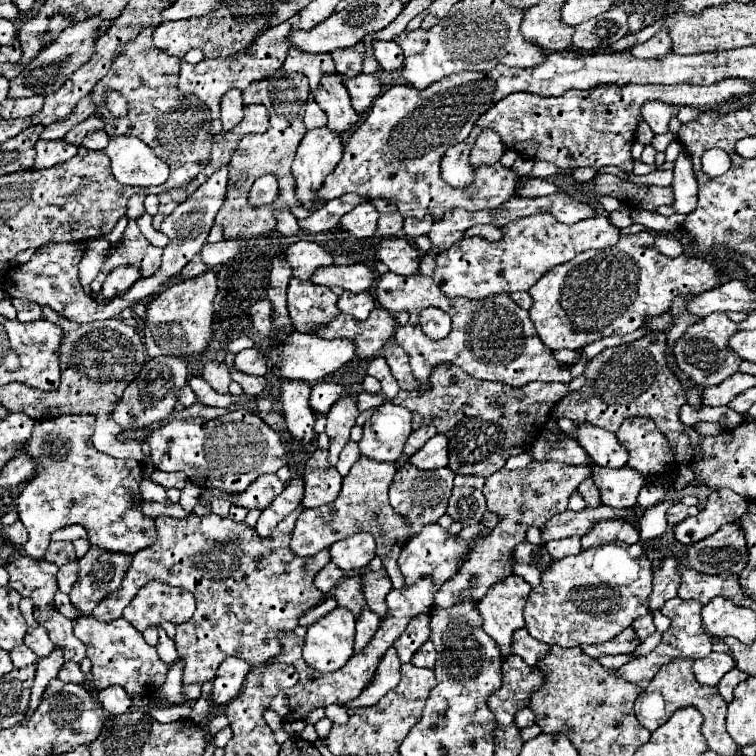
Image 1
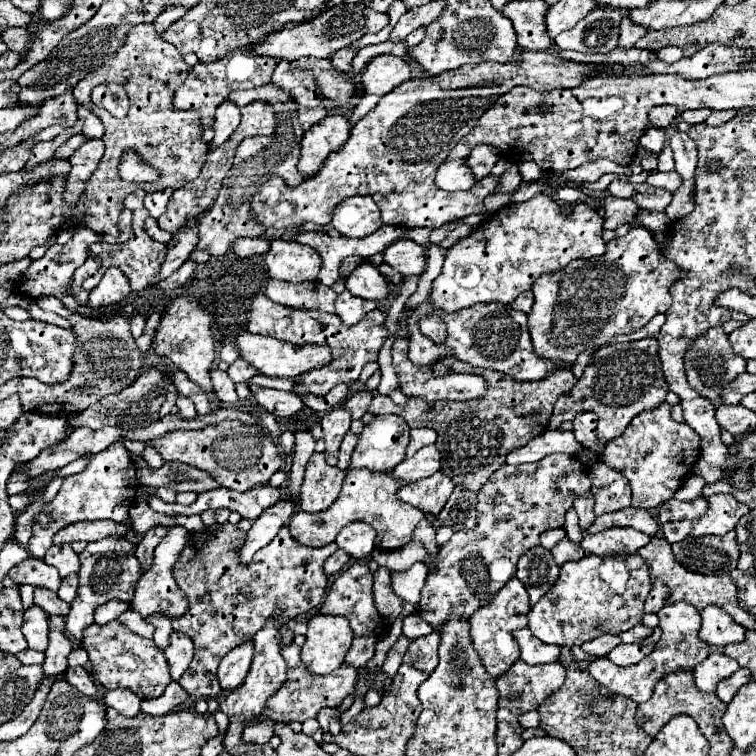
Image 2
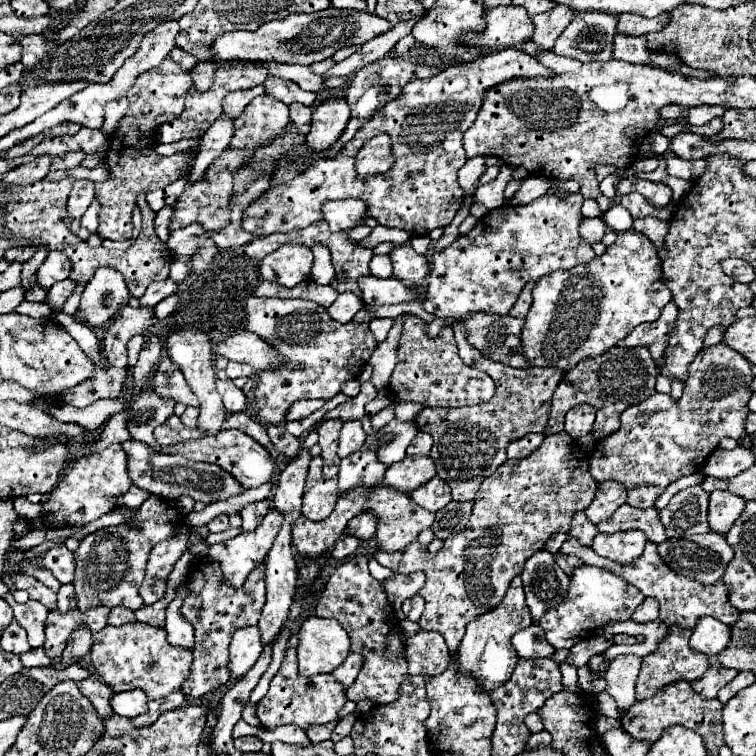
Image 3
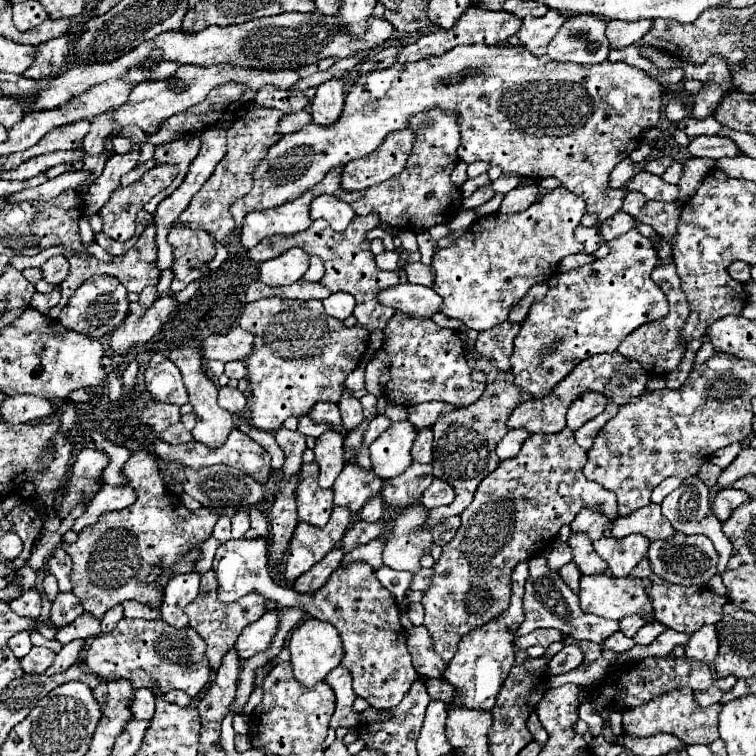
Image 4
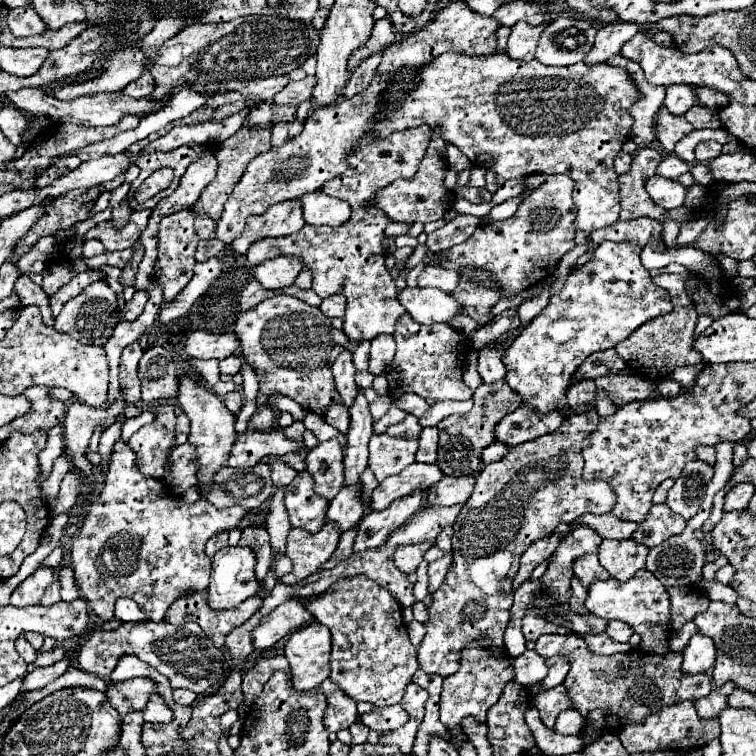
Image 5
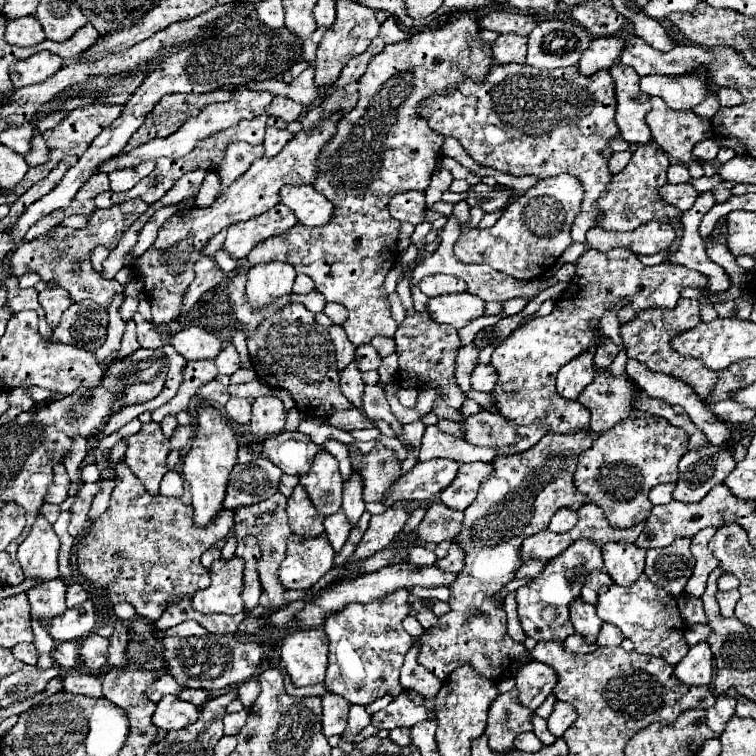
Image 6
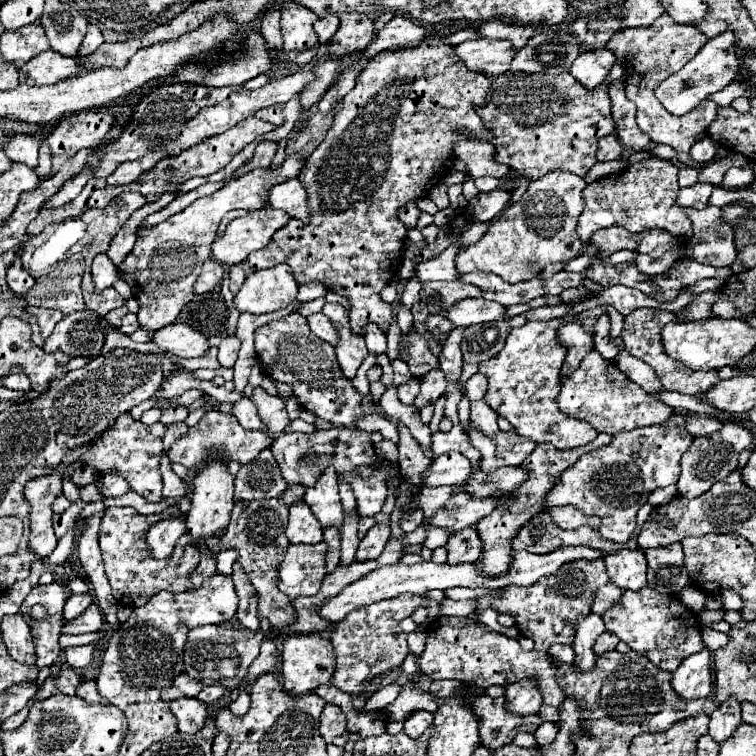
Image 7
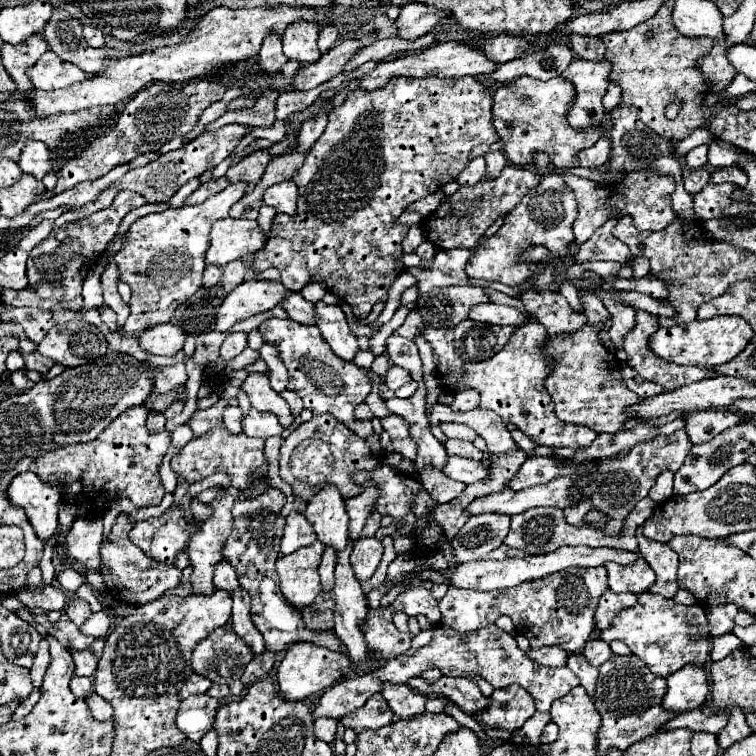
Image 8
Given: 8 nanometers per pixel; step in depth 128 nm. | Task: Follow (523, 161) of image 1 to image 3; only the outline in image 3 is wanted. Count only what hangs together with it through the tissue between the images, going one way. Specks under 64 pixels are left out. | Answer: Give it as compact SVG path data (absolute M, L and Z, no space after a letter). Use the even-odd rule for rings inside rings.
M504 164L500 174L492 182L488 182L476 190L476 202L484 204L488 210L502 206L504 204L504 188L512 180L512 172L514 172L512 166Z

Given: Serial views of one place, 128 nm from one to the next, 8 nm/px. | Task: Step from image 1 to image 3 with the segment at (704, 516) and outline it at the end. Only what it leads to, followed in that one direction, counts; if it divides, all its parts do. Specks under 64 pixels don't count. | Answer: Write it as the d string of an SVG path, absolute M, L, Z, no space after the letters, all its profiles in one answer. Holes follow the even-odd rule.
M712 492L710 494L710 506L708 506L708 524L710 530L718 534L726 534L736 518L742 514L746 506L744 498L738 498L730 492Z

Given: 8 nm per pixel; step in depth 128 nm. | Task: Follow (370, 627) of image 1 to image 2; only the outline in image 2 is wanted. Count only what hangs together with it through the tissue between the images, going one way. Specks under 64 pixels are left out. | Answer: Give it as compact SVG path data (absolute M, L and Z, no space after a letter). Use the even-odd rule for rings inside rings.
M368 634L368 636L356 636L348 654L346 654L346 664L354 668L362 668L372 656L374 656L374 644L378 636Z

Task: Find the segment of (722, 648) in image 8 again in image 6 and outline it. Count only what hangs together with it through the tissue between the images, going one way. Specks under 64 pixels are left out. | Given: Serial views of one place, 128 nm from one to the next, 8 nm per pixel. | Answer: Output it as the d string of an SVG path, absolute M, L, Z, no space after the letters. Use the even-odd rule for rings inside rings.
M694 624L694 626L688 626L686 634L684 634L684 640L688 646L694 646L696 642L700 640L706 640L708 638L708 626L706 624Z

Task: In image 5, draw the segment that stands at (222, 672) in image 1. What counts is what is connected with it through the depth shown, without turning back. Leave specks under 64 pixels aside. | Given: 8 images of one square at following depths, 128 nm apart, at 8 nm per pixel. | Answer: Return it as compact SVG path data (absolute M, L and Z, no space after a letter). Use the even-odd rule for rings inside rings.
M288 600L260 620L252 632L252 646L254 650L268 650L278 640L310 622L314 622L314 618L306 606L300 600Z

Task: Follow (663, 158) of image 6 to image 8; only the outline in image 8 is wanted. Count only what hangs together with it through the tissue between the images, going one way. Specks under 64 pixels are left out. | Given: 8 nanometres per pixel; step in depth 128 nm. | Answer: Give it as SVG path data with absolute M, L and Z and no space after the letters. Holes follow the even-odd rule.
M636 170L626 174L620 182L614 182L614 184L598 184L578 176L564 176L564 178L566 178L566 184L574 190L578 200L578 216L574 222L576 244L584 244L596 228L600 228L606 220L612 220L612 218L632 216L634 226L638 230L664 230L676 218L670 202L676 182L674 182L674 176L670 174Z

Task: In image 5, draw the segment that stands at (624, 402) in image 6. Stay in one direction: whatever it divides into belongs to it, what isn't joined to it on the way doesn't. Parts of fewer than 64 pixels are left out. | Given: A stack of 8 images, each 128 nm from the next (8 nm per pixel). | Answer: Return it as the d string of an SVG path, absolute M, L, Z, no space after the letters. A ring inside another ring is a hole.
M598 390L598 402L596 402L596 410L600 414L600 418L608 418L616 412L614 404L608 400L608 394L604 390Z

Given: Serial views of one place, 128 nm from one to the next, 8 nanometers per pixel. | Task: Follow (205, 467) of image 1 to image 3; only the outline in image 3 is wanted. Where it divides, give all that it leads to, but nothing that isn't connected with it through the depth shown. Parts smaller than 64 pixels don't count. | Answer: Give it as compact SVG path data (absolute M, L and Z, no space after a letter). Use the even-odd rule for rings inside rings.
M236 428L220 430L220 434L216 434L216 436L202 436L202 438L196 438L196 440L186 440L186 442L164 446L162 454L180 454L188 460L218 464L226 472L234 474L234 478L240 482L242 488L258 488L258 486L270 482L276 472L274 456L264 446L254 442L254 438L250 438L248 434L242 434Z

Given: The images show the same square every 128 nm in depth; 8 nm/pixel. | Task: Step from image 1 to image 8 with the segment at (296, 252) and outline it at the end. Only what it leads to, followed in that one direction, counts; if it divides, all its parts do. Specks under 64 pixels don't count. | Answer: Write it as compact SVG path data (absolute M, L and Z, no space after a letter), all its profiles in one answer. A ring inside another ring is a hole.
M258 276L248 278L224 298L216 318L216 330L226 332L242 318L280 306L286 294L288 290L280 280L266 280Z

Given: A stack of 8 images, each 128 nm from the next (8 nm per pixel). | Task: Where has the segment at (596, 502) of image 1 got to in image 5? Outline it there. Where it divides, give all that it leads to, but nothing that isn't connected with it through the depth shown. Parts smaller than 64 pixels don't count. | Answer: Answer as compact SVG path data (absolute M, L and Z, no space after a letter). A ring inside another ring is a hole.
M584 554L584 556L576 558L574 564L572 564L572 568L574 568L574 574L582 580L582 584L584 584L586 588L588 588L594 580L606 580L606 578L610 578L610 574L606 572L606 568L600 566L596 554Z

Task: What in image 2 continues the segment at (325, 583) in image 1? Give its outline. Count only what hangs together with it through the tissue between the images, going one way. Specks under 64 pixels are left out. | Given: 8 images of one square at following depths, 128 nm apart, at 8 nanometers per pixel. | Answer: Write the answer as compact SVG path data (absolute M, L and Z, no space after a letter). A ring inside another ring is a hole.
M336 550L336 552L324 562L324 574L326 574L328 578L336 576L348 562L350 562L350 556L348 556L344 550Z

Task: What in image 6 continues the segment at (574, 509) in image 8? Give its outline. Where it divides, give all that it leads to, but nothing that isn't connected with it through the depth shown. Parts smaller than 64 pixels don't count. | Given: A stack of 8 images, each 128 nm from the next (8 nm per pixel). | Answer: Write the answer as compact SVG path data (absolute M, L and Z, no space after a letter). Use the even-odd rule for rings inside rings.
M560 510L558 514L554 514L548 528L552 532L568 532L570 528L576 526L576 522L578 522L578 514L574 510Z

